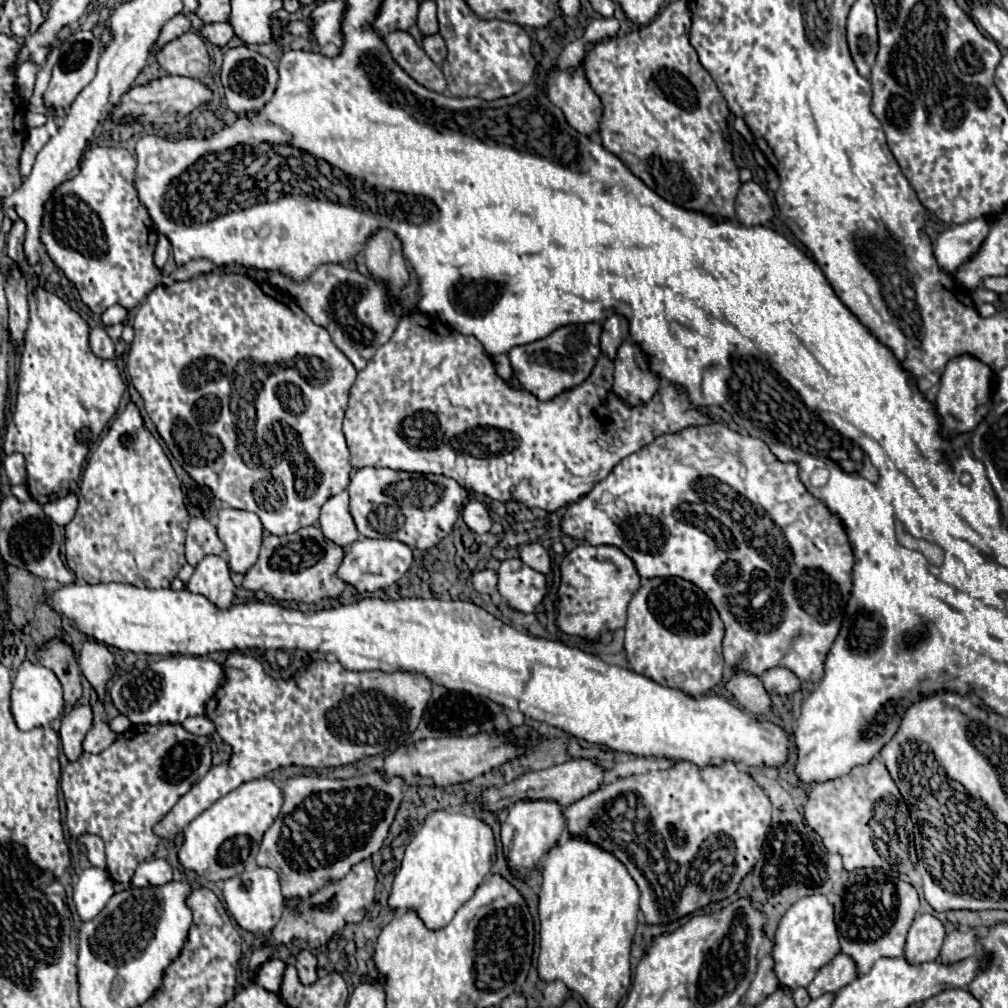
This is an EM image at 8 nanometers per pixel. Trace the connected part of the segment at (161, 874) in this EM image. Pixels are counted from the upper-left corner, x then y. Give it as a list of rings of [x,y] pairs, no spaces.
[[[152,858],[142,862],[136,868],[136,874],[132,878],[132,886],[134,888],[148,888],[148,886],[164,886],[172,880],[172,868],[166,860],[160,858]]]

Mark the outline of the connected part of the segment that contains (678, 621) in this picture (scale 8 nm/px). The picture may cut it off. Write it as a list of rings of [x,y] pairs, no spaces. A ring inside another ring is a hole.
[[[650,578],[628,604],[624,652],[632,672],[698,698],[722,682],[724,622],[706,594],[682,578]]]

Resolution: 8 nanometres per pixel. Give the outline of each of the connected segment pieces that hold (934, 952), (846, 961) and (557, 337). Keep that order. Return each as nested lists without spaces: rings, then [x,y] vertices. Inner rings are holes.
[[[918,914],[908,930],[904,958],[910,964],[932,962],[938,958],[944,942],[944,926],[930,914]]]
[[[840,952],[838,956],[834,956],[834,960],[830,964],[826,964],[818,970],[816,978],[808,986],[808,994],[812,1000],[820,998],[824,994],[836,994],[846,984],[850,984],[856,976],[858,976],[858,972],[854,968],[854,962],[846,954]]]
[[[600,324],[562,326],[542,340],[512,348],[508,352],[508,358],[518,382],[524,388],[534,392],[534,396],[538,396],[540,400],[550,400],[558,392],[564,392],[566,388],[578,386],[582,380],[586,380],[596,364],[596,358],[600,356],[600,334]]]

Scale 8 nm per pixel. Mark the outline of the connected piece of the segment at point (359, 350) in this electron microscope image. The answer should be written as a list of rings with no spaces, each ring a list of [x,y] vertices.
[[[324,264],[314,272],[314,276],[310,276],[310,280],[304,280],[302,284],[294,284],[292,280],[286,280],[286,276],[278,276],[276,272],[260,278],[288,292],[316,324],[324,326],[330,332],[336,348],[346,354],[356,370],[366,368],[376,350],[392,338],[394,328],[400,320],[388,310],[388,294],[384,284],[376,282],[372,276],[362,276],[354,270],[338,270],[338,266],[334,264]]]

